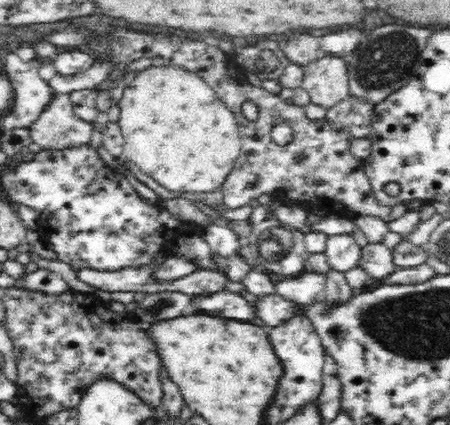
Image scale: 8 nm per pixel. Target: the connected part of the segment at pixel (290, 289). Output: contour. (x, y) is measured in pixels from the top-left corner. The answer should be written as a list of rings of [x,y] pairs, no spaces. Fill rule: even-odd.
[[[304,272],[274,284],[274,293],[302,306],[317,300],[322,295],[324,286],[326,286],[325,274]]]

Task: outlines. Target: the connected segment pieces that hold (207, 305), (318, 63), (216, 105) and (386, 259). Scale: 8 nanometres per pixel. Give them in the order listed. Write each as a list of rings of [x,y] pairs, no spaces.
[[[226,288],[218,290],[218,292],[206,292],[206,294],[192,296],[185,312],[259,324],[256,319],[256,307],[252,307],[252,304],[246,301],[242,295],[235,294]]]
[[[324,56],[303,67],[301,87],[309,92],[311,102],[326,109],[344,100],[348,90],[348,64],[342,56]]]
[[[150,66],[139,72],[126,86],[122,96],[117,103],[120,116],[116,124],[123,137],[123,160],[132,162],[142,173],[170,192],[209,193],[221,189],[239,158],[240,134],[234,114],[199,74],[188,72],[182,66]]]
[[[369,242],[362,248],[359,268],[374,280],[386,280],[401,269],[394,264],[393,252],[381,242]]]

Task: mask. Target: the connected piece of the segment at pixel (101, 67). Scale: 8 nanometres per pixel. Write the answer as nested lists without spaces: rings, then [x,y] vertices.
[[[96,58],[88,68],[68,76],[56,73],[48,80],[49,85],[60,94],[69,94],[76,90],[93,89],[104,80],[108,80],[113,71],[113,64],[109,60]]]

